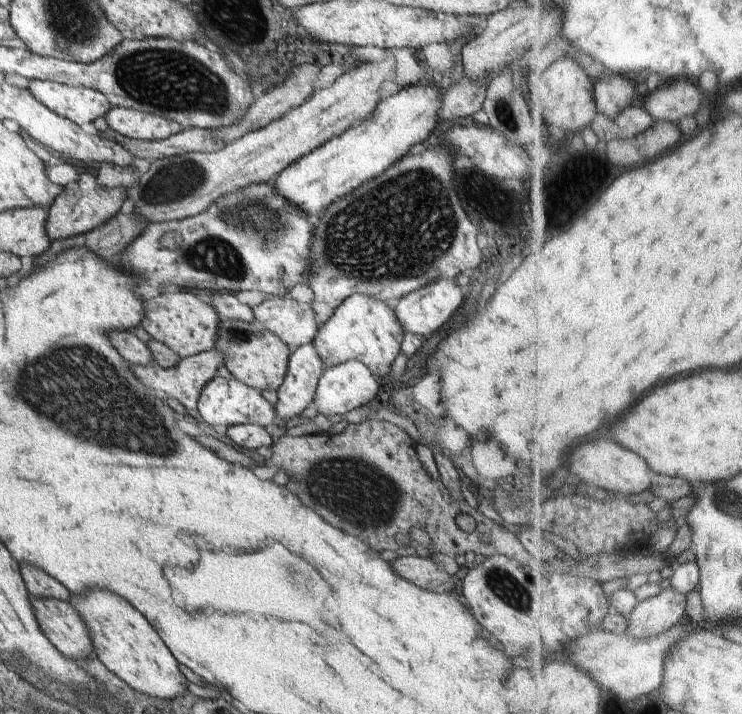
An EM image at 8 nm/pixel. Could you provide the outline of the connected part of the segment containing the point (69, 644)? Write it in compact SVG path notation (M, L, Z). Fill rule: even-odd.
M30 594L29 599L44 636L56 649L72 660L94 655L86 623L68 601Z

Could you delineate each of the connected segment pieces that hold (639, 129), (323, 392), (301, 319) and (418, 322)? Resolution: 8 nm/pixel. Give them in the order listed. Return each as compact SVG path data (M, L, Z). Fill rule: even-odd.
M636 103L616 118L601 112L592 128L601 140L609 142L637 137L646 132L655 120L640 103Z
M350 361L335 367L325 368L320 377L314 400L311 405L311 414L348 414L360 406L374 402L378 392L379 381L372 371L360 361Z
M271 297L252 309L253 317L290 348L309 345L319 329L308 303Z
M455 279L438 280L408 293L398 300L392 309L405 334L410 333L423 338L436 332L442 324L446 324L452 314L460 308L462 296L464 296L461 290Z

